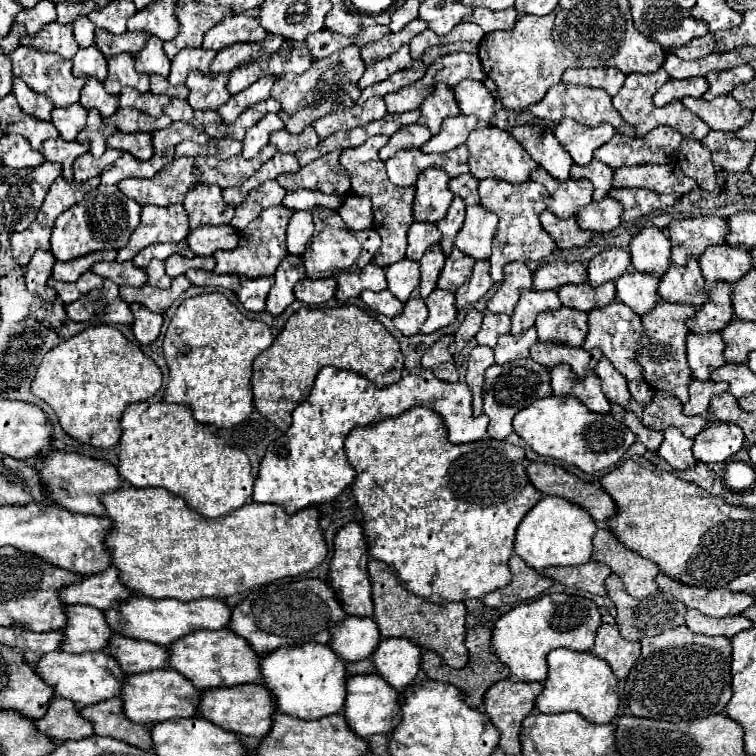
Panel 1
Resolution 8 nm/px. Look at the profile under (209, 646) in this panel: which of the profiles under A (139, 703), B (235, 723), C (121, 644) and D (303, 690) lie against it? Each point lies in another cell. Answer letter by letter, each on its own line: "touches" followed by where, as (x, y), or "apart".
A: touches (185, 677)
B: touches (232, 686)
C: touches (169, 657)
D: touches (261, 670)

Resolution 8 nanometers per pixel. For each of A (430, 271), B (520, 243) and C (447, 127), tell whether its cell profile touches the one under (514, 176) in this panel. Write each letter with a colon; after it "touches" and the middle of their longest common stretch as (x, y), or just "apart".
A: apart
B: touches (504, 180)
C: touches (470, 132)

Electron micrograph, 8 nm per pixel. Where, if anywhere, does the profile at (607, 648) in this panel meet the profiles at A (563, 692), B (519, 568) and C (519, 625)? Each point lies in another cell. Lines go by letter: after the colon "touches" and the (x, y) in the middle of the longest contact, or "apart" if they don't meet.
A: touches (608, 663)
B: apart
C: touches (595, 637)

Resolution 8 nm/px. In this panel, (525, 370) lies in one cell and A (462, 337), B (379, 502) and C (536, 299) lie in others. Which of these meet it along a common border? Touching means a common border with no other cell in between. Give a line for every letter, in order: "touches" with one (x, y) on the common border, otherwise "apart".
A: apart
B: touches (497, 438)
C: apart

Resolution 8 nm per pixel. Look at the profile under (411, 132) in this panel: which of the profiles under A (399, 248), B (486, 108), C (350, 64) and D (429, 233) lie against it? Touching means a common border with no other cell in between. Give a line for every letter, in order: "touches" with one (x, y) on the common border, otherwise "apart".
A: touches (379, 150)
B: apart
C: apart
D: apart

